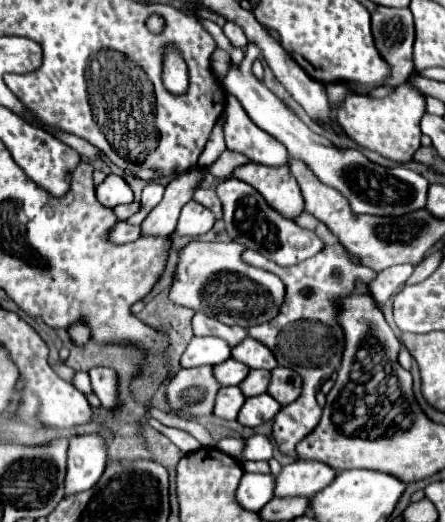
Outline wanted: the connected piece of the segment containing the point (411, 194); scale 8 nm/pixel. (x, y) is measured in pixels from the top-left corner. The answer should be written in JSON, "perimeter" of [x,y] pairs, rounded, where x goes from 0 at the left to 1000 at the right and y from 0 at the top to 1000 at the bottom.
{"perimeter":[[[573,88],[560,92],[560,107],[546,111],[546,119],[537,126],[528,126],[524,119],[515,119],[515,134],[510,146],[501,153],[501,169],[506,176],[519,176],[524,184],[533,184],[533,192],[542,195],[546,211],[555,215],[555,222],[596,253],[604,253],[613,264],[622,264],[627,272],[640,276],[640,284],[654,291],[658,303],[681,307],[703,333],[735,356],[748,356],[753,364],[762,364],[789,391],[789,402],[798,410],[847,410],[861,414],[865,406],[883,410],[883,414],[901,414],[928,402],[942,402],[955,395],[955,375],[960,375],[960,360],[964,349],[906,318],[888,318],[888,322],[861,322],[843,310],[834,310],[829,303],[820,303],[807,287],[771,287],[771,284],[753,284],[748,276],[739,276],[735,264],[699,253],[596,161],[591,153],[582,153],[569,134],[564,134],[564,119],[573,115],[573,107],[582,107],[582,96]]]}

